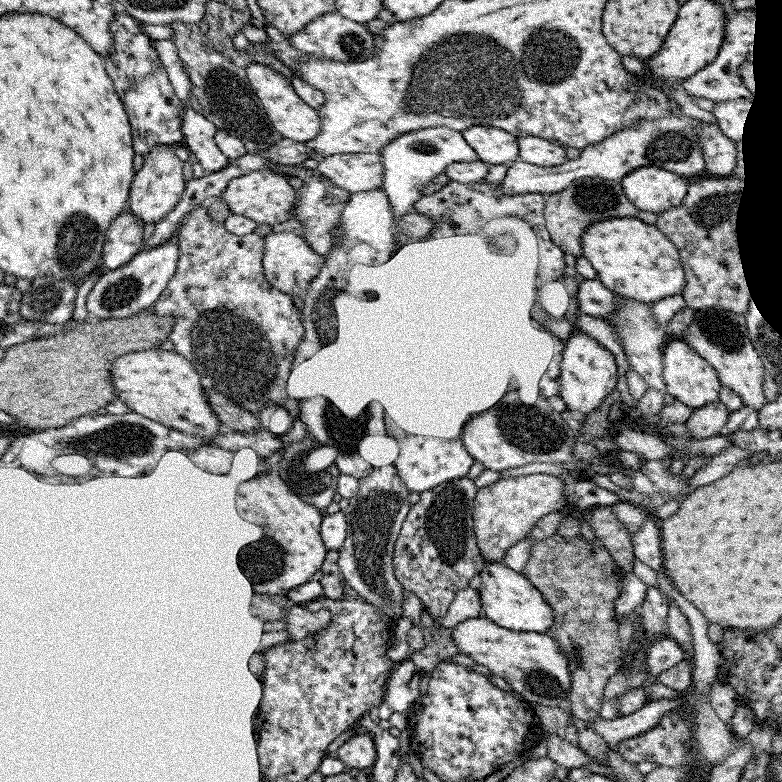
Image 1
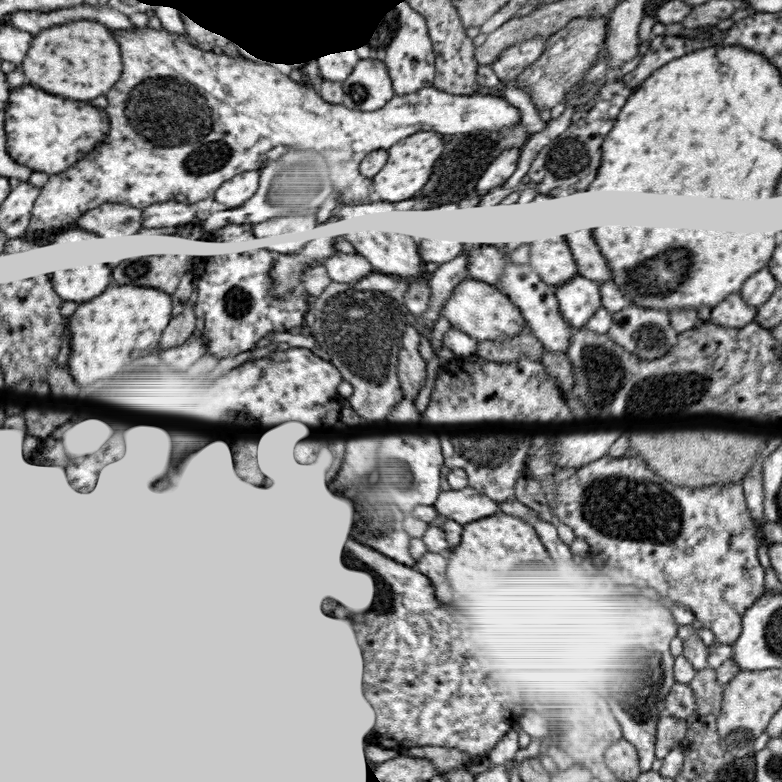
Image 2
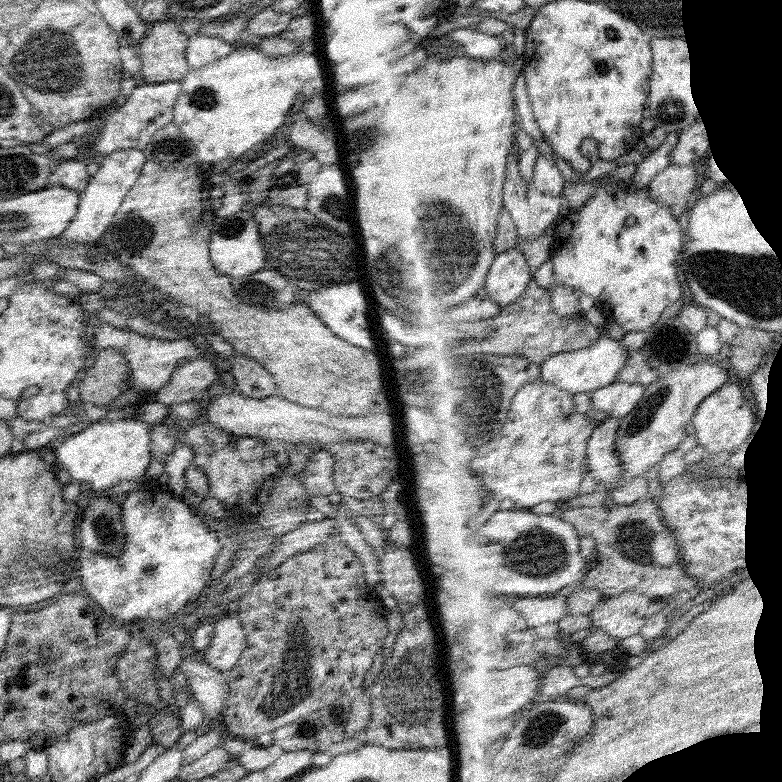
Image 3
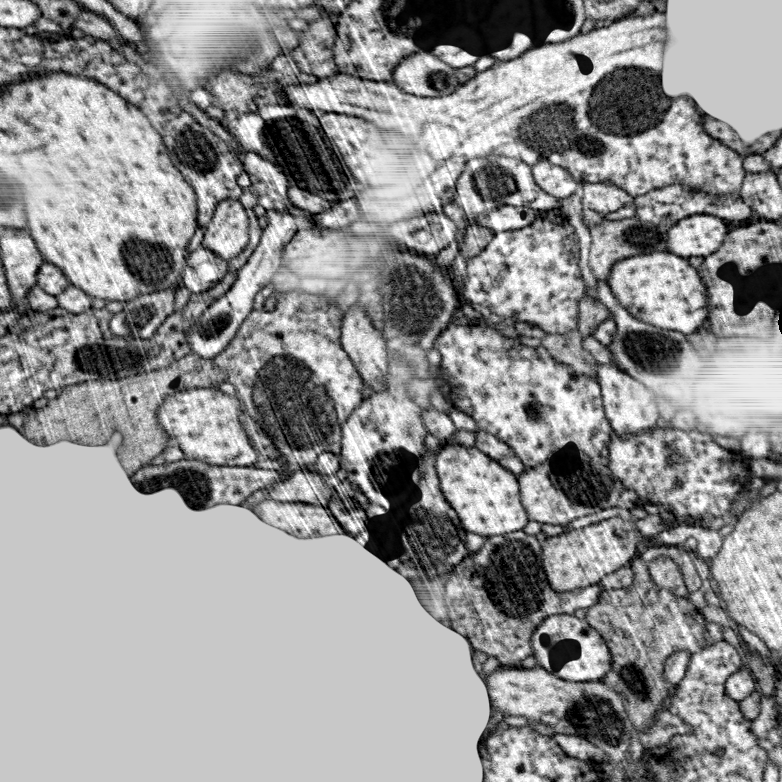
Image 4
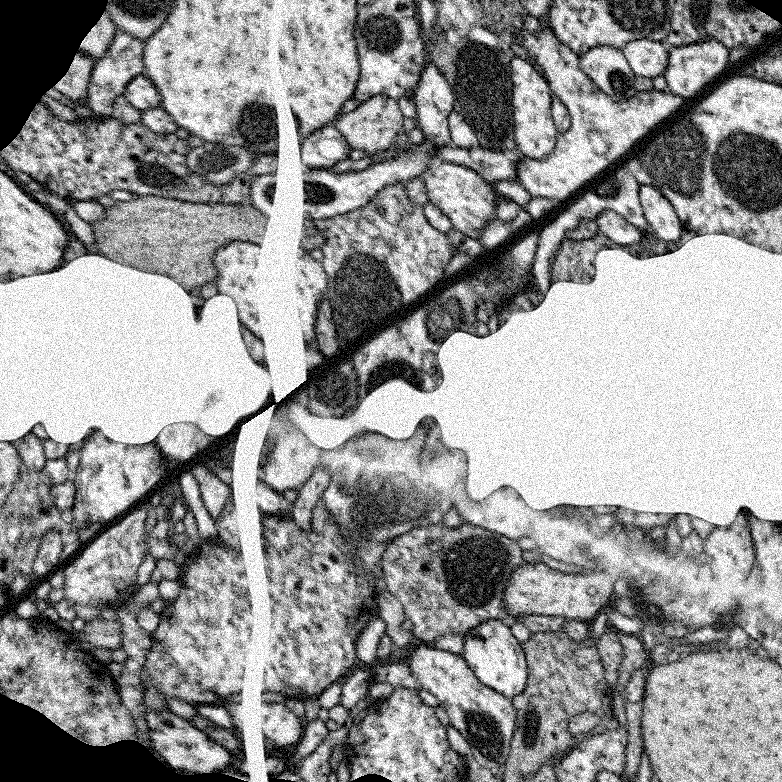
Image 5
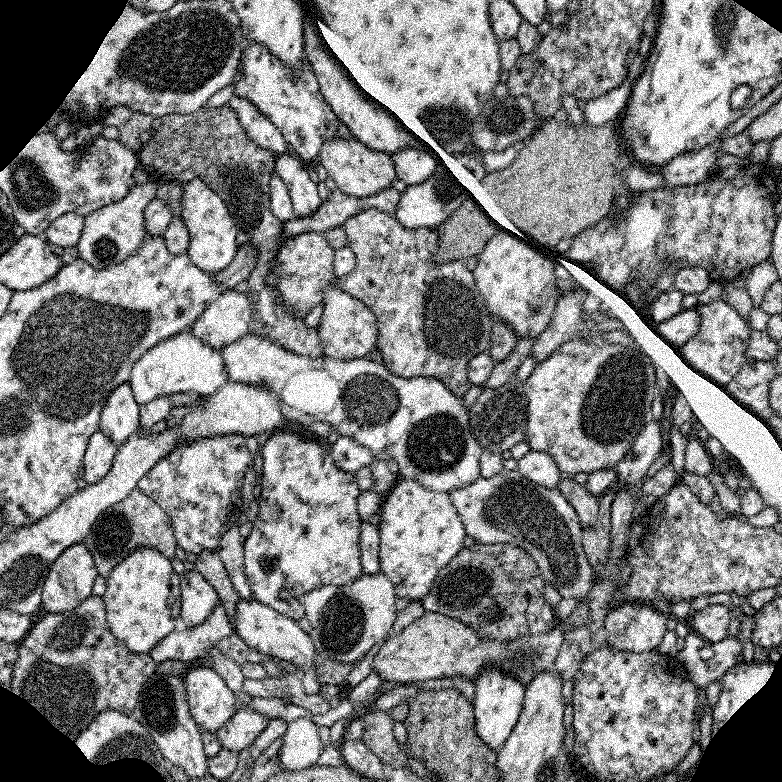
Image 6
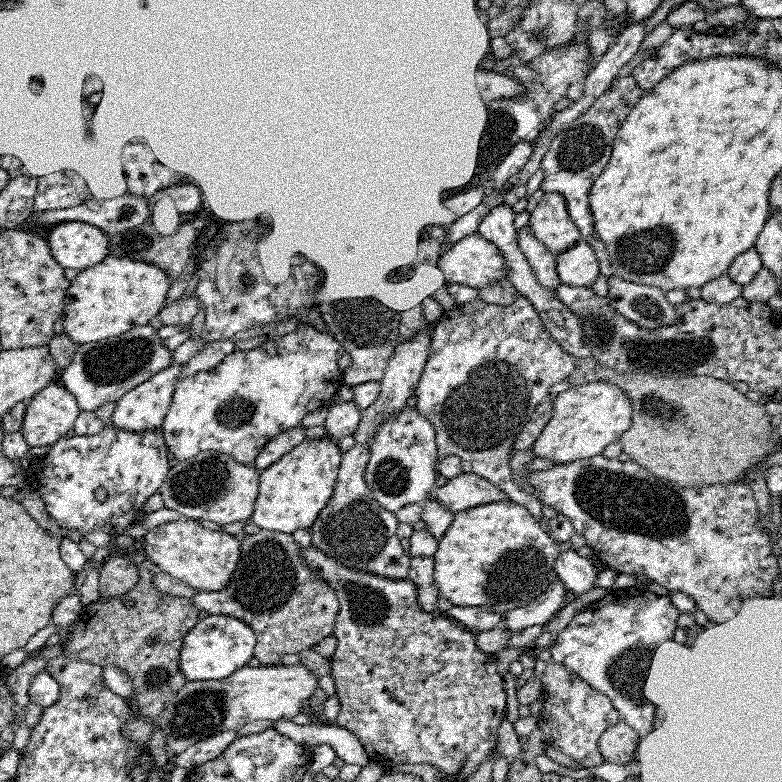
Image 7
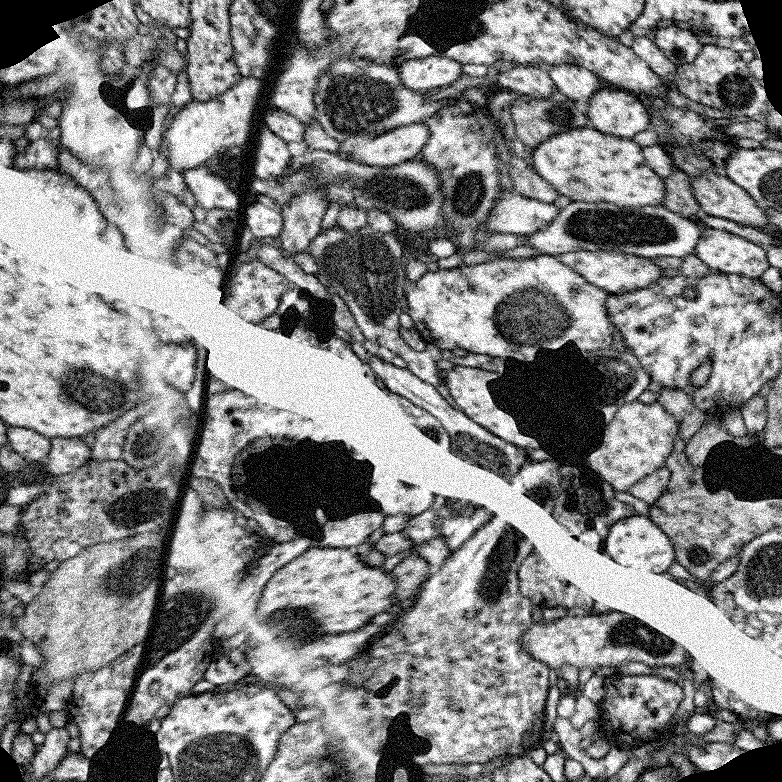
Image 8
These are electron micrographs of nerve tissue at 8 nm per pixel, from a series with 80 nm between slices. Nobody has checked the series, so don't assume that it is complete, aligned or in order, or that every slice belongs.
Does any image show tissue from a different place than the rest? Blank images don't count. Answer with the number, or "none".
3

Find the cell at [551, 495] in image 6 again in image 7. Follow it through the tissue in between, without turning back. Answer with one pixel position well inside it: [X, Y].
[355, 529]

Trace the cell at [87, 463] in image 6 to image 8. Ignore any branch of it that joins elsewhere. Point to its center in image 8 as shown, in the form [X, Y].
[536, 81]

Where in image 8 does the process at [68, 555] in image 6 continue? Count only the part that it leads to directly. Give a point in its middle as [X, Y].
[618, 114]

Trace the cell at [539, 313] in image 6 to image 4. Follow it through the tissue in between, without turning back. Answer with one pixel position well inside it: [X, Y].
[207, 426]

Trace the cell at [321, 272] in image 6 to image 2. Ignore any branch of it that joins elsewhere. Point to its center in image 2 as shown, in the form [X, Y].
[481, 310]

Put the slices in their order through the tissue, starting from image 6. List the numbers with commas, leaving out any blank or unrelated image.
6, 1, 5, 4, 7, 2, 8

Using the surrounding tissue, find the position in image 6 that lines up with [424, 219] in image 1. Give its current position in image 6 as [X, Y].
[227, 413]

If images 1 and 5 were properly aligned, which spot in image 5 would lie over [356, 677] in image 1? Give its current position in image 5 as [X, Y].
[307, 646]

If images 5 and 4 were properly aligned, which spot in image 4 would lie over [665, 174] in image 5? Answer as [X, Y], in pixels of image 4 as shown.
[552, 149]

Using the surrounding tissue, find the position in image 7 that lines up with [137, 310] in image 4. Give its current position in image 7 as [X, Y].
[655, 305]

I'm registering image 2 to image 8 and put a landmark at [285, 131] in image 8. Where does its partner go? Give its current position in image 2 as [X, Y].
[368, 169]

